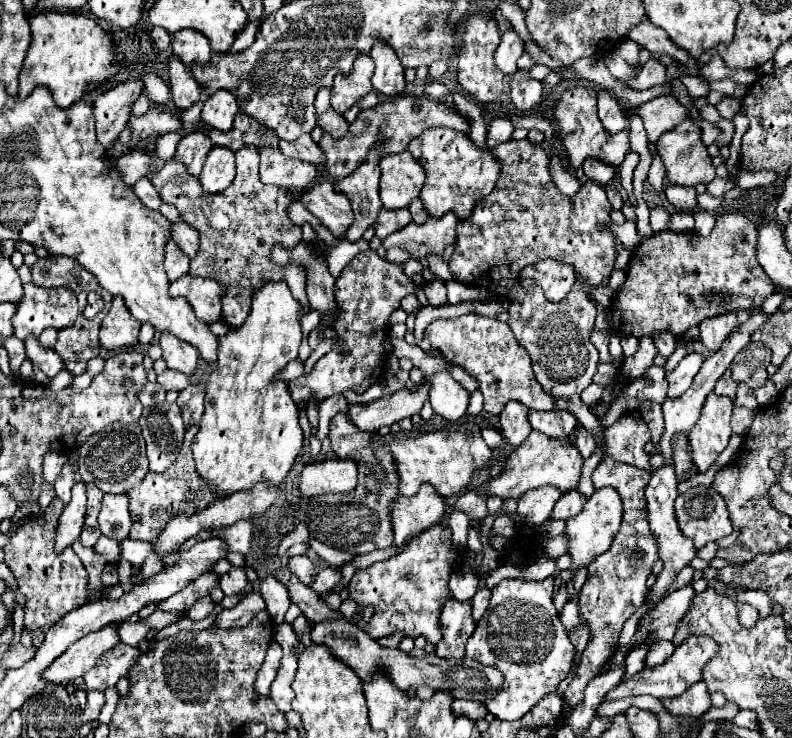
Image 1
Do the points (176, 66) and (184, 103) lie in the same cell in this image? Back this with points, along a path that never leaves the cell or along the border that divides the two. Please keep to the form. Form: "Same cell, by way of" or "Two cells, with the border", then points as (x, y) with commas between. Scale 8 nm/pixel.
Same cell, by way of (180, 85)

